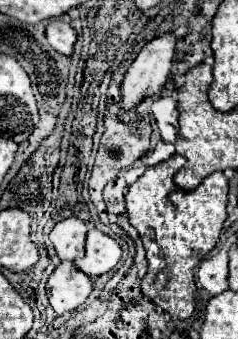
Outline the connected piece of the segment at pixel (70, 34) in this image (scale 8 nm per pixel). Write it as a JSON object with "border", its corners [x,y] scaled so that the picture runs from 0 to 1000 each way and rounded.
{"border":[[[231,56],[197,80],[197,115],[206,115],[206,133],[239,156],[298,162],[307,156],[307,133],[324,121],[324,91],[290,68],[273,68],[256,56]]]}

